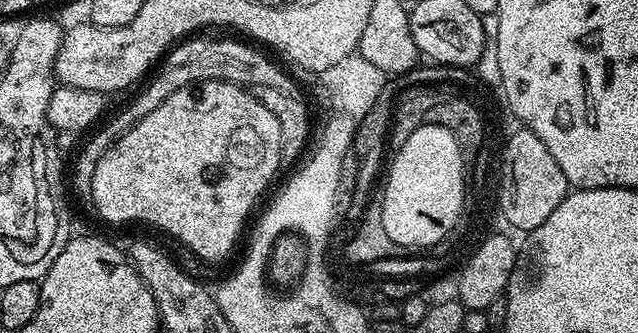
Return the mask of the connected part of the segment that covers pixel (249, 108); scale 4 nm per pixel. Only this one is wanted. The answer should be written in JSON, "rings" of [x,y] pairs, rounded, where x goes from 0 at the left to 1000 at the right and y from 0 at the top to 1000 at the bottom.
{"rings":[[[321,237],[318,249],[303,261],[279,267],[279,279],[266,279],[241,339],[229,339],[223,363],[216,363],[204,390],[190,405],[160,459],[154,495],[147,508],[147,544],[144,547],[144,583],[141,610],[150,619],[150,634],[169,670],[240,670],[252,682],[263,706],[271,706],[288,742],[296,742],[313,778],[351,778],[364,754],[382,667],[392,658],[392,640],[384,628],[387,607],[406,613],[408,583],[420,562],[420,547],[433,526],[433,511],[442,502],[439,486],[439,450],[442,447],[442,387],[436,375],[436,351],[411,315],[390,264],[378,261],[375,249],[356,249],[340,237]]]}

